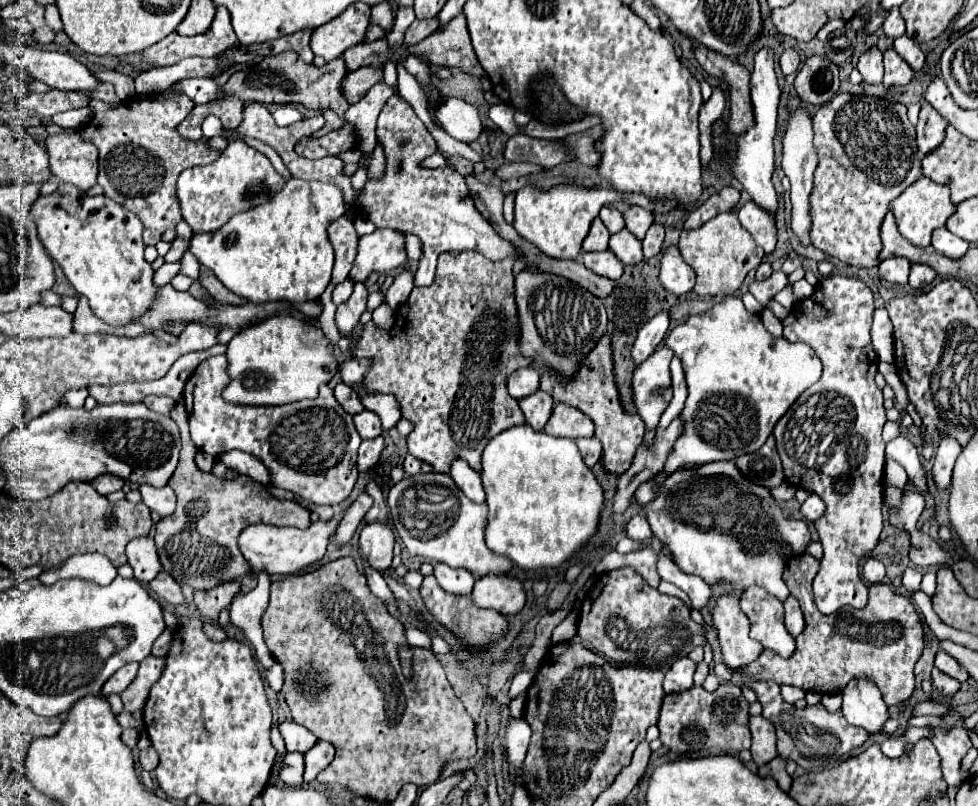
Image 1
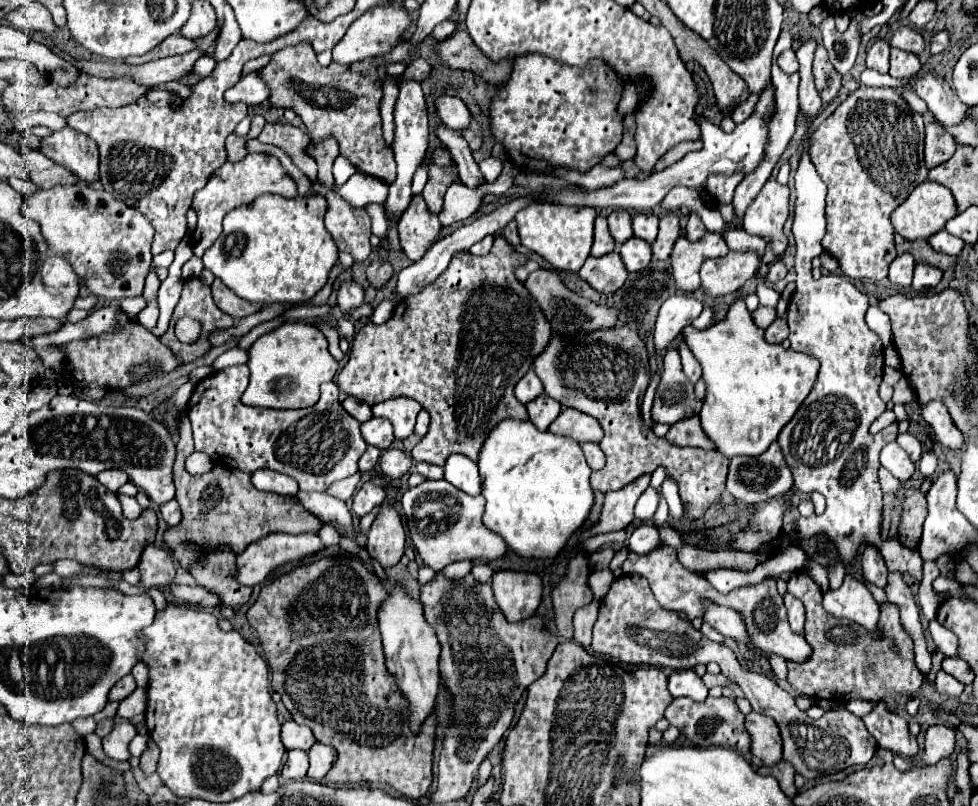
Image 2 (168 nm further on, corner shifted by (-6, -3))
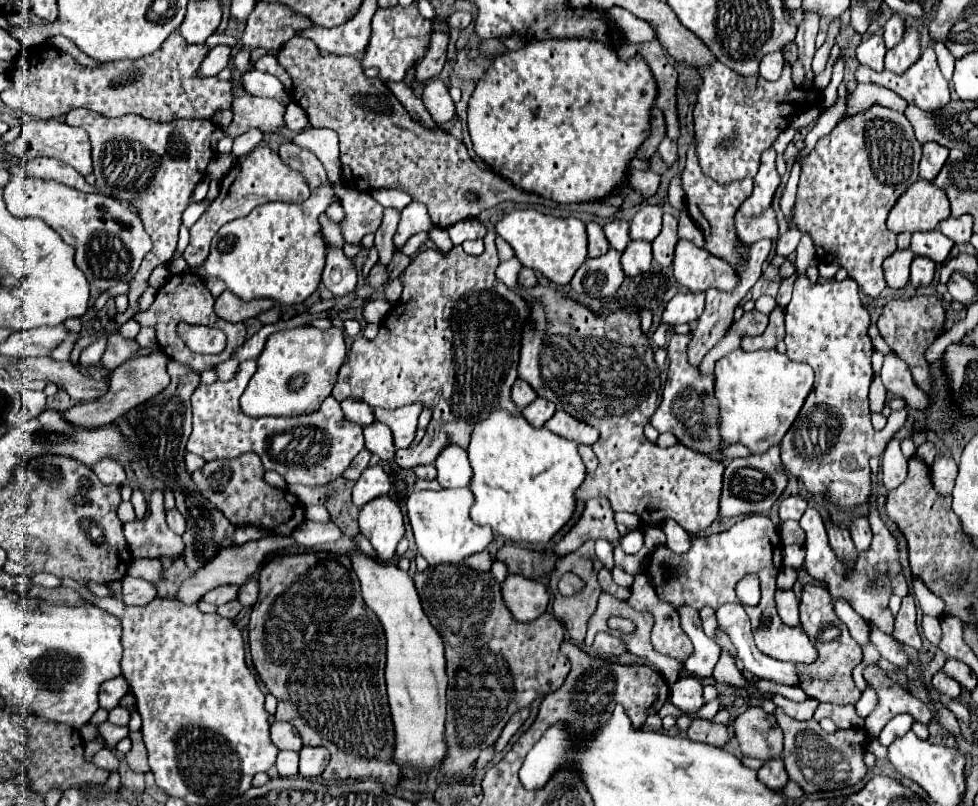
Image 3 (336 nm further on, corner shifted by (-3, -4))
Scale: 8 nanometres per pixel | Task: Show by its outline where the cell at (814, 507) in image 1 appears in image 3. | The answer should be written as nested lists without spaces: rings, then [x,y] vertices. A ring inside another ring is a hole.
[[[801,495],[785,497],[785,499],[781,499],[781,503],[779,503],[779,519],[781,519],[781,521],[787,521],[787,519],[799,521],[799,519],[803,517],[805,509],[807,509],[807,501],[805,501]]]

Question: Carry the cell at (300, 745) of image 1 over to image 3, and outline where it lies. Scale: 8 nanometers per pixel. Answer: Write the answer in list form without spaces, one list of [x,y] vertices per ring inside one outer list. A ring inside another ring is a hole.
[[[275,721],[271,725],[271,741],[277,749],[289,749],[289,751],[301,751],[303,743],[301,737],[297,737],[297,731],[293,725],[287,725],[285,721]]]

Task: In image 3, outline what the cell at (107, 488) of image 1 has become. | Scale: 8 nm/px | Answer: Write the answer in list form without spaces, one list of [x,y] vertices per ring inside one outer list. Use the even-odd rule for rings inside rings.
[[[103,457],[101,461],[97,461],[93,471],[101,479],[101,483],[105,483],[105,485],[111,485],[111,483],[121,485],[125,481],[123,465],[119,461],[113,461],[111,457]]]

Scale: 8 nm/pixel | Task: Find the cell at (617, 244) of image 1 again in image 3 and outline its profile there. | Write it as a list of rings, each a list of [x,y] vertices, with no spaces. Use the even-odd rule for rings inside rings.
[[[631,241],[621,255],[621,265],[625,275],[635,277],[645,273],[651,267],[651,243],[649,241]]]

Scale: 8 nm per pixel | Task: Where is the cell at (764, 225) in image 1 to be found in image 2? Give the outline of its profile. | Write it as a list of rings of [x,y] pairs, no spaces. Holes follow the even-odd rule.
[[[768,180],[760,194],[756,196],[756,200],[748,206],[742,218],[742,228],[748,234],[768,240],[772,252],[780,256],[788,246],[788,240],[782,232],[786,218],[788,218],[788,186],[782,186],[776,180]]]

